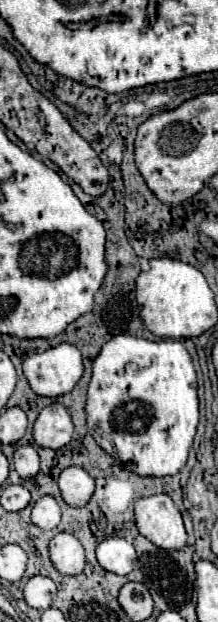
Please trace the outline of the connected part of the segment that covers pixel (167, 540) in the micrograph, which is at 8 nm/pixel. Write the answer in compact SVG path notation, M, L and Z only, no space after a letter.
M167 494L139 498L135 502L139 532L163 550L181 550L187 542L181 512Z

